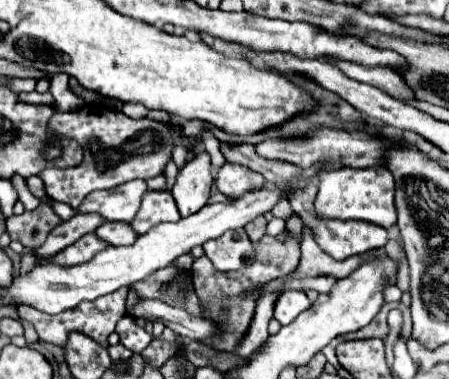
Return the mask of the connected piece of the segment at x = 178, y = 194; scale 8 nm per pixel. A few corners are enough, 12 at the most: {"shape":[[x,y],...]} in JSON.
{"shape":[[191,157],[171,189],[181,217],[207,203],[211,157]]}

